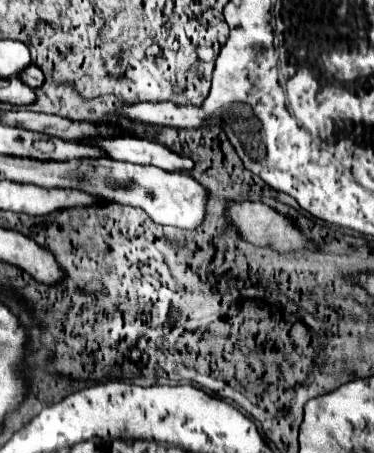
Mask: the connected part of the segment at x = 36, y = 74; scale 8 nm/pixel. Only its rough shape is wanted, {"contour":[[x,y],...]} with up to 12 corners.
{"contour":[[28,65],[18,77],[32,89],[44,83],[44,75],[36,65]]}

